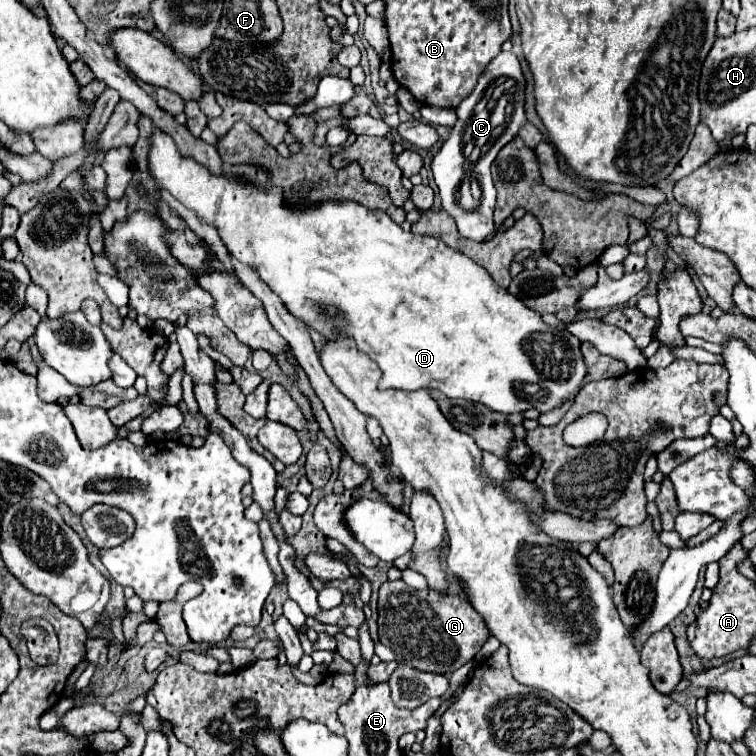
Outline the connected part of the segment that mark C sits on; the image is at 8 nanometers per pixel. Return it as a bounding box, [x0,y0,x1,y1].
[431,51,527,243]

